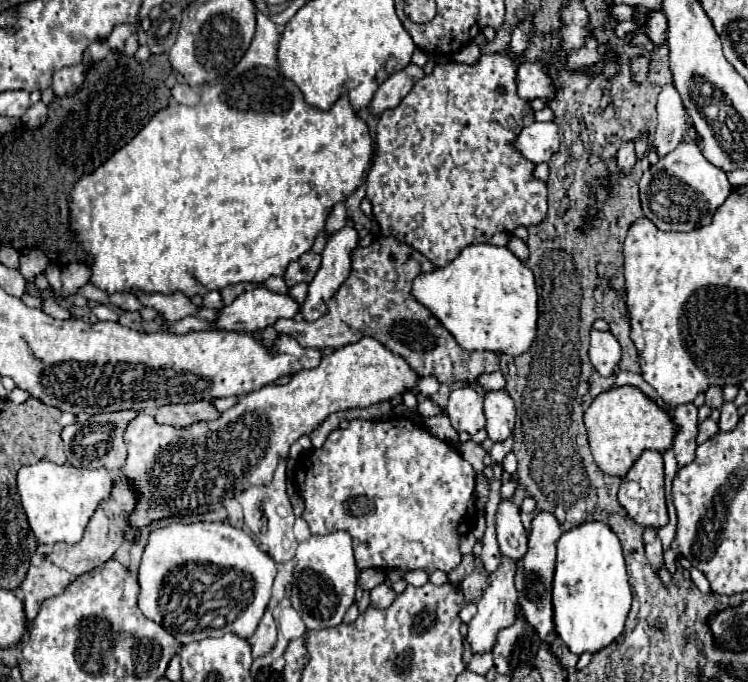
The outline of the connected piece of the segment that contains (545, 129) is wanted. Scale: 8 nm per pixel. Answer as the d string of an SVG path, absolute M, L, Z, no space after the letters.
M532 122L520 130L514 142L514 148L534 164L548 162L558 152L558 146L560 138L556 122Z

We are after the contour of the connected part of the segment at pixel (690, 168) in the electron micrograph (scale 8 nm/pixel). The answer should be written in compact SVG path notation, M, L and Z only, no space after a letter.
M680 142L676 150L666 154L652 166L652 182L646 190L640 190L644 216L666 232L690 232L708 226L718 212L718 206L726 202L732 186L724 170L710 164L696 142Z

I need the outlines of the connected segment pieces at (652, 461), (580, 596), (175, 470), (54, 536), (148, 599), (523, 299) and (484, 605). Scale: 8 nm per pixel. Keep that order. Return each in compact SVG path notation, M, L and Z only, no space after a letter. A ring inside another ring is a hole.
M644 450L640 454L640 458L634 462L634 466L628 470L628 474L622 480L622 486L618 490L618 502L626 508L630 518L640 526L662 528L668 522L666 500L664 500L664 464L660 452Z
M582 522L564 532L556 542L558 560L554 574L554 626L572 654L598 652L618 638L632 602L632 588L618 536L604 522Z
M362 338L354 344L334 350L330 356L324 356L318 368L300 370L290 378L286 386L270 384L242 396L236 406L226 410L214 422L196 422L190 428L178 430L172 426L156 424L150 412L138 412L138 416L130 420L124 430L124 442L128 446L124 476L140 490L140 500L134 512L130 514L130 524L134 530L140 530L158 518L204 514L210 510L220 510L226 498L240 494L248 486L268 484L278 464L276 458L288 456L290 446L300 436L310 434L330 414L350 408L368 408L372 404L392 400L394 396L416 388L416 384L418 384L418 374L414 374L414 370L406 366L404 358L390 354L390 350L386 350L386 346L382 346L374 338Z
M40 460L36 464L22 466L16 474L22 508L26 512L28 524L36 540L42 544L80 542L94 510L104 498L108 498L112 482L114 482L112 474L104 468L88 470L88 468L74 468L68 464L58 466L50 460Z
M172 522L148 534L148 542L138 566L138 584L140 584L138 608L146 618L164 626L164 630L170 632L180 644L196 642L206 636L220 636L224 632L232 632L238 638L250 638L270 602L274 576L276 576L274 560L266 552L262 552L244 530L234 528L228 522L194 522L194 524ZM186 562L210 564L222 572L222 578L218 582L220 586L218 590L214 590L214 600L220 602L222 606L208 614L190 610L190 614L182 614L178 622L170 622L170 618L162 618L162 614L172 614L174 606L170 606L170 602L160 604L164 578L176 566L182 566ZM218 618L224 618L224 624L220 628L214 626L214 620Z
M470 244L448 266L418 274L412 294L466 350L492 350L518 356L536 338L538 294L534 274L508 248Z
M502 556L494 578L490 580L486 592L482 594L482 598L478 602L478 614L468 624L466 640L470 642L472 652L488 652L488 650L492 650L492 646L496 642L496 634L502 628L506 628L506 626L510 626L514 622L514 618L518 614L518 602L516 602L518 592L514 588L514 574L516 574L516 562L512 558Z

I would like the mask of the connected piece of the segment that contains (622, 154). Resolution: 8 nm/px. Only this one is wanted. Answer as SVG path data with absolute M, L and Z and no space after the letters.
M624 140L620 150L618 150L618 168L622 172L628 172L636 164L636 152L634 152L634 142Z

